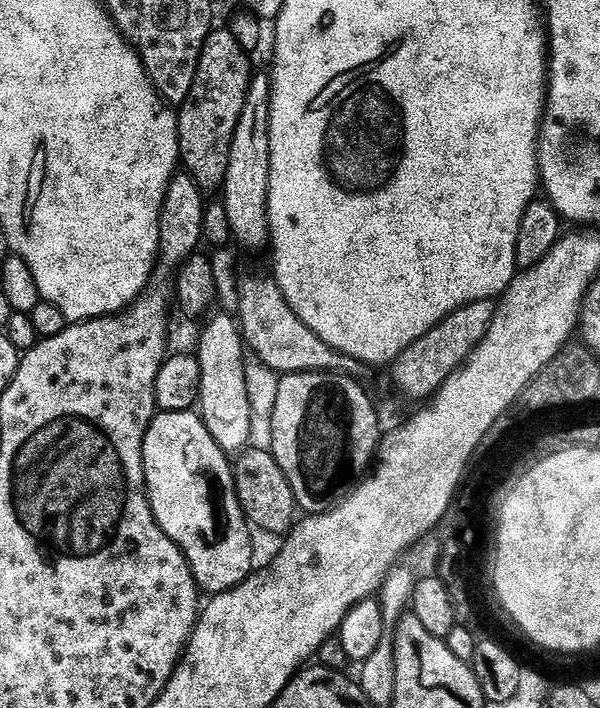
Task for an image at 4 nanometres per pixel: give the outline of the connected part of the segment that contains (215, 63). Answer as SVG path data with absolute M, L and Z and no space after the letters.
M217 27L204 44L194 86L186 102L178 108L180 164L205 194L219 193L226 182L234 130L238 130L238 118L242 118L242 106L246 106L246 94L254 75L248 60L251 60L249 53L234 39L231 31L227 27Z

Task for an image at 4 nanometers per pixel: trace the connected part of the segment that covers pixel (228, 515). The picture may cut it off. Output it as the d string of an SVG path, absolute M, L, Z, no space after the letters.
M157 411L144 435L142 462L154 518L184 552L201 593L225 592L251 576L254 532L236 493L233 465L199 415Z

